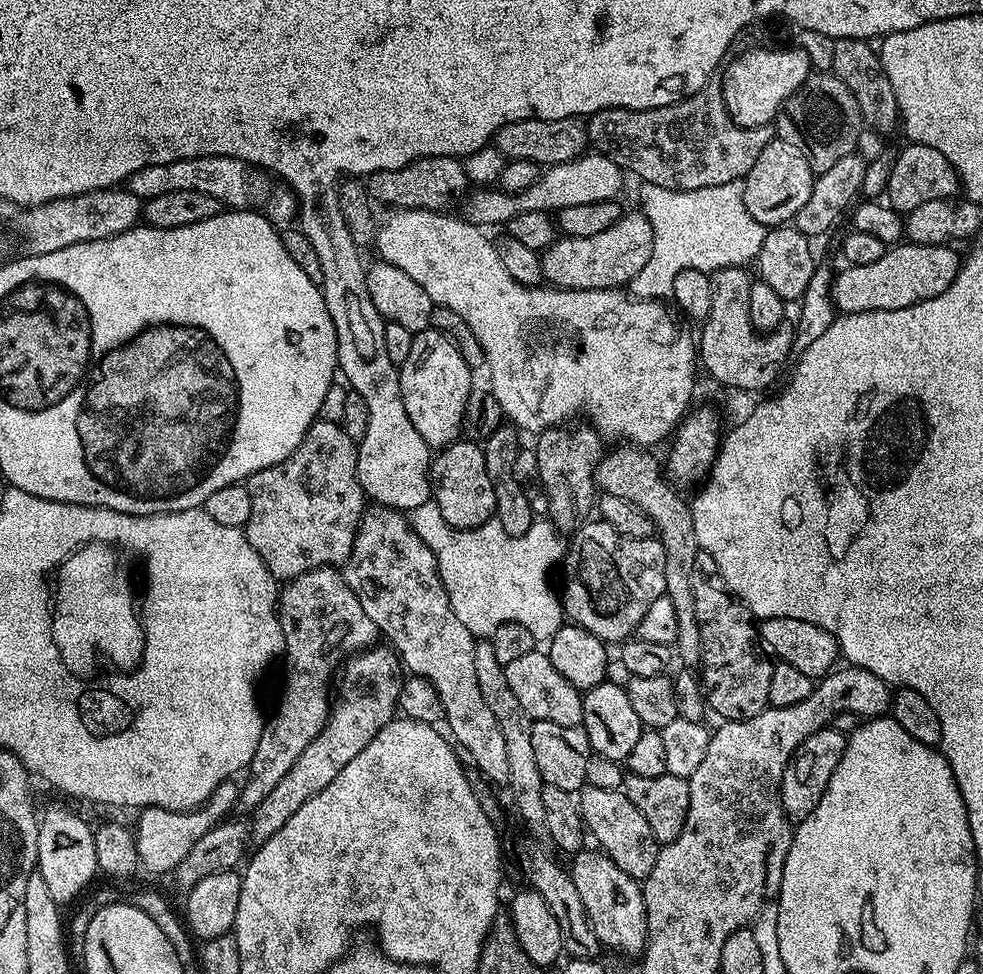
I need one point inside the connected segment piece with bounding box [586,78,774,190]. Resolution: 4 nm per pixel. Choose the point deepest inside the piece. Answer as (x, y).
(691, 144)

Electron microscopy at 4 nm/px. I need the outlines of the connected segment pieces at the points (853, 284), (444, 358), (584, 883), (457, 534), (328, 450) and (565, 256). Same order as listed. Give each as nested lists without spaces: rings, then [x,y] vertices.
[[[901,242],[895,246],[889,247],[882,254],[882,258],[878,258],[874,262],[869,262],[866,266],[848,266],[843,269],[845,272],[837,271],[832,281],[832,301],[835,304],[835,311],[840,314],[847,314],[849,312],[897,312],[898,310],[909,308],[918,302],[929,300],[938,294],[942,294],[942,290],[946,290],[954,282],[954,278],[958,274],[962,263],[961,253],[956,253],[954,249],[955,247],[946,244],[914,244],[911,242]]]
[[[431,326],[423,332],[415,333],[414,346],[406,362],[399,366],[402,402],[406,405],[406,414],[414,422],[414,430],[422,434],[428,447],[433,450],[444,448],[461,435],[462,414],[466,410],[466,398],[474,387],[473,369],[458,354],[458,346]]]
[[[581,850],[571,857],[570,871],[574,887],[582,897],[582,906],[586,906],[586,918],[605,948],[613,948],[624,956],[639,957],[648,941],[646,926],[646,902],[641,881],[622,874],[614,866],[611,858],[599,850]]]
[[[429,498],[425,504],[418,506],[410,514],[412,529],[430,546],[440,568],[440,577],[446,586],[446,594],[450,598],[450,606],[454,606],[454,614],[462,621],[462,626],[470,630],[477,638],[491,638],[494,630],[506,622],[518,622],[534,634],[537,642],[547,642],[562,627],[566,617],[561,597],[552,589],[552,567],[565,559],[564,540],[561,529],[548,518],[533,519],[530,530],[524,536],[511,536],[502,530],[495,518],[487,520],[477,528],[455,528],[442,518],[442,510],[438,510],[435,500]]]
[[[318,418],[306,430],[302,442],[296,447],[294,454],[290,454],[290,458],[282,458],[282,462],[278,462],[274,466],[266,466],[266,470],[258,470],[248,477],[246,483],[250,490],[250,518],[243,527],[244,533],[248,535],[250,546],[254,546],[254,550],[258,550],[262,562],[266,562],[270,574],[276,577],[277,581],[287,582],[294,579],[295,576],[301,576],[315,568],[336,568],[348,563],[360,519],[364,517],[366,511],[366,497],[356,477],[357,447],[357,441],[352,440],[350,434],[346,434],[346,430],[342,430],[342,426],[337,421]]]
[[[625,211],[618,222],[614,222],[610,230],[602,230],[602,234],[590,238],[564,236],[553,240],[540,257],[543,279],[551,287],[570,290],[623,289],[631,285],[638,270],[650,262],[650,250],[654,250],[654,230],[643,211],[635,211]]]

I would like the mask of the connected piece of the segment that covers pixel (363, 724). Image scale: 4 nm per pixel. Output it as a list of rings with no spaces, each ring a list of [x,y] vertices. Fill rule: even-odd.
[[[373,646],[365,651],[349,656],[338,672],[334,684],[334,699],[330,704],[328,721],[324,729],[298,754],[298,762],[290,766],[286,778],[278,781],[278,786],[258,802],[250,817],[250,836],[253,841],[268,840],[294,815],[302,805],[310,802],[314,794],[326,790],[334,778],[338,778],[342,766],[350,758],[362,754],[366,746],[397,715],[402,683],[402,665],[399,656],[391,647]],[[340,680],[340,681],[339,681]]]

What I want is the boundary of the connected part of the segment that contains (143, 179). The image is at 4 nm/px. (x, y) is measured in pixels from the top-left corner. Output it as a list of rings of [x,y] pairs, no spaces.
[[[199,156],[146,166],[126,181],[126,188],[144,202],[158,198],[158,194],[174,194],[174,190],[194,190],[198,194],[210,194],[210,198],[218,198],[218,202],[225,209],[252,210],[263,205],[266,199],[263,194],[265,188],[258,182],[256,175],[257,169],[244,160],[225,156]]]

